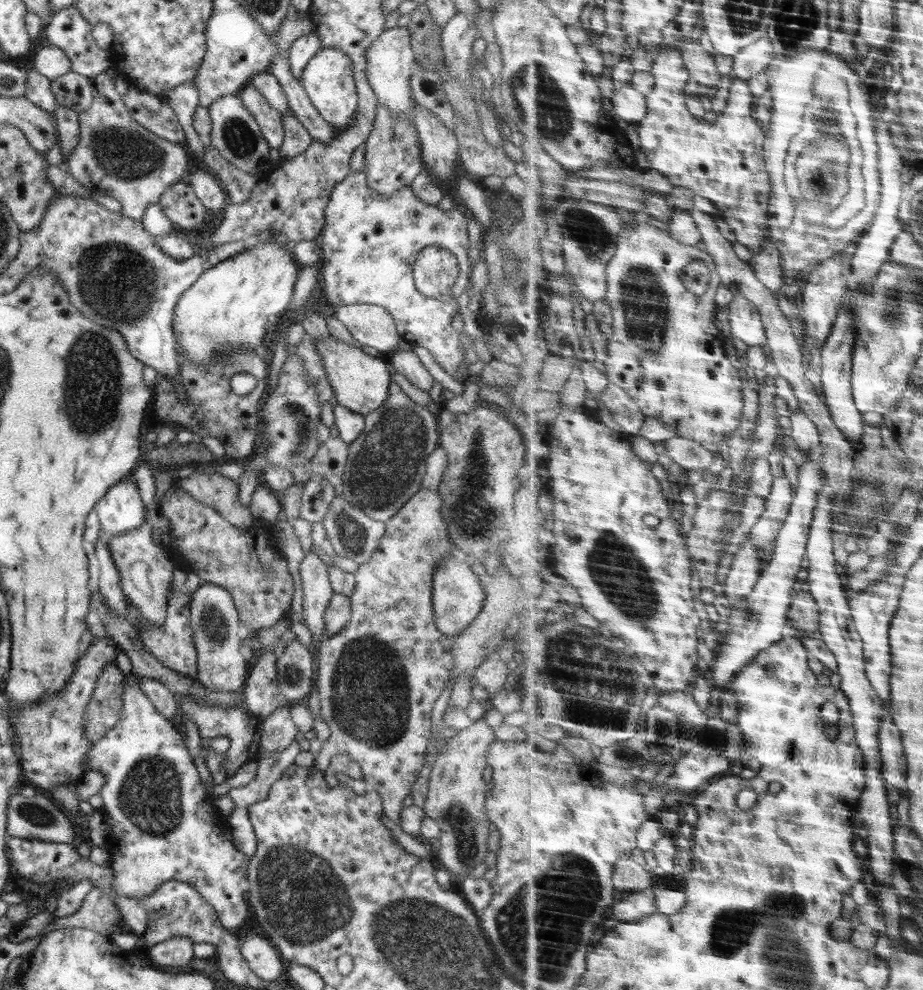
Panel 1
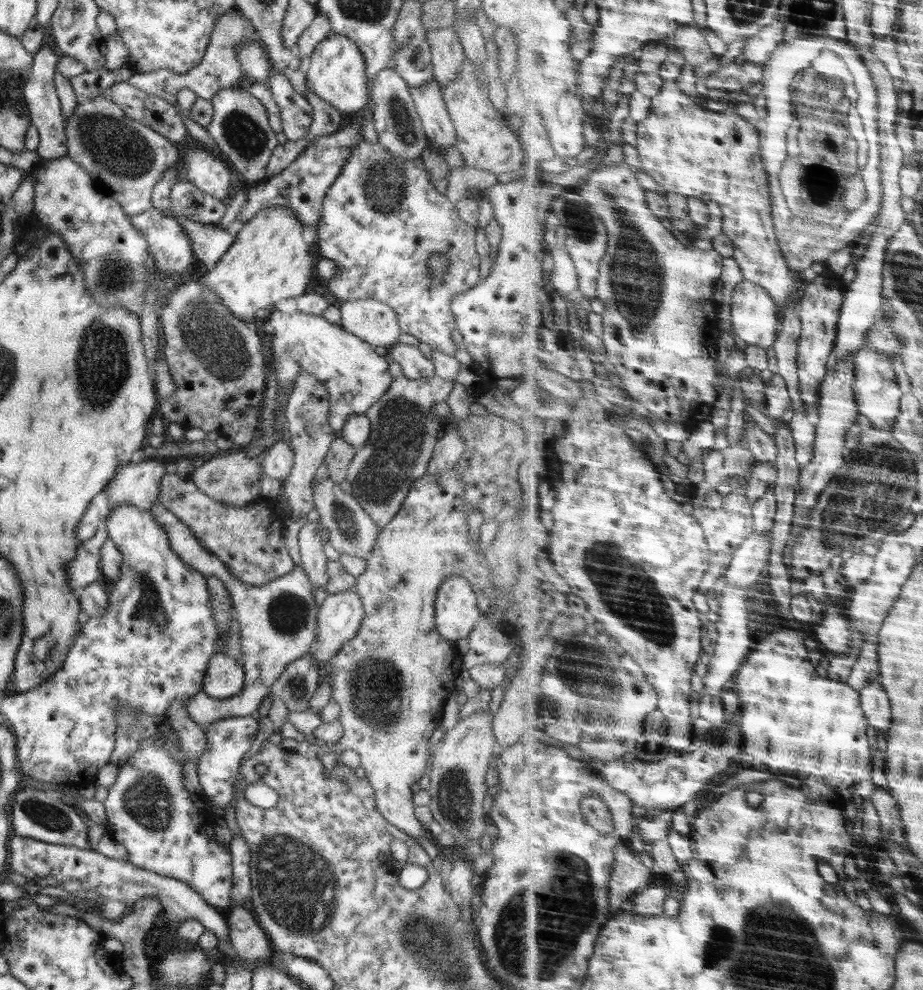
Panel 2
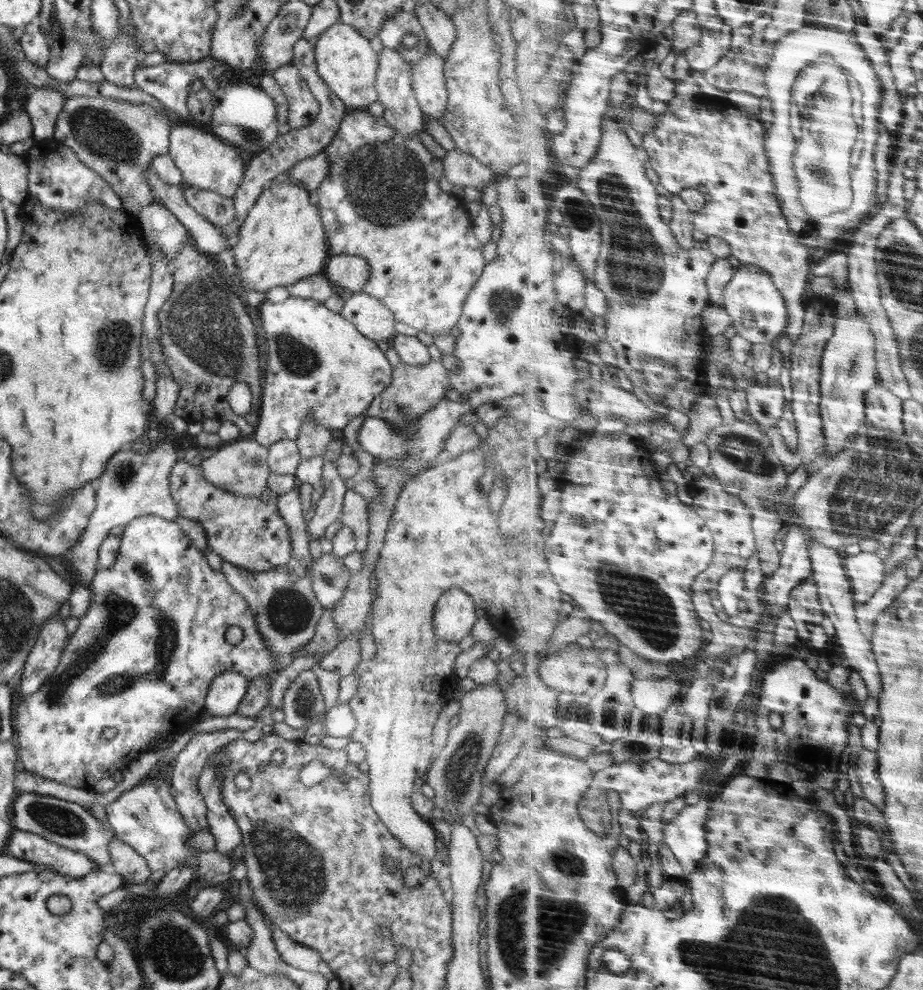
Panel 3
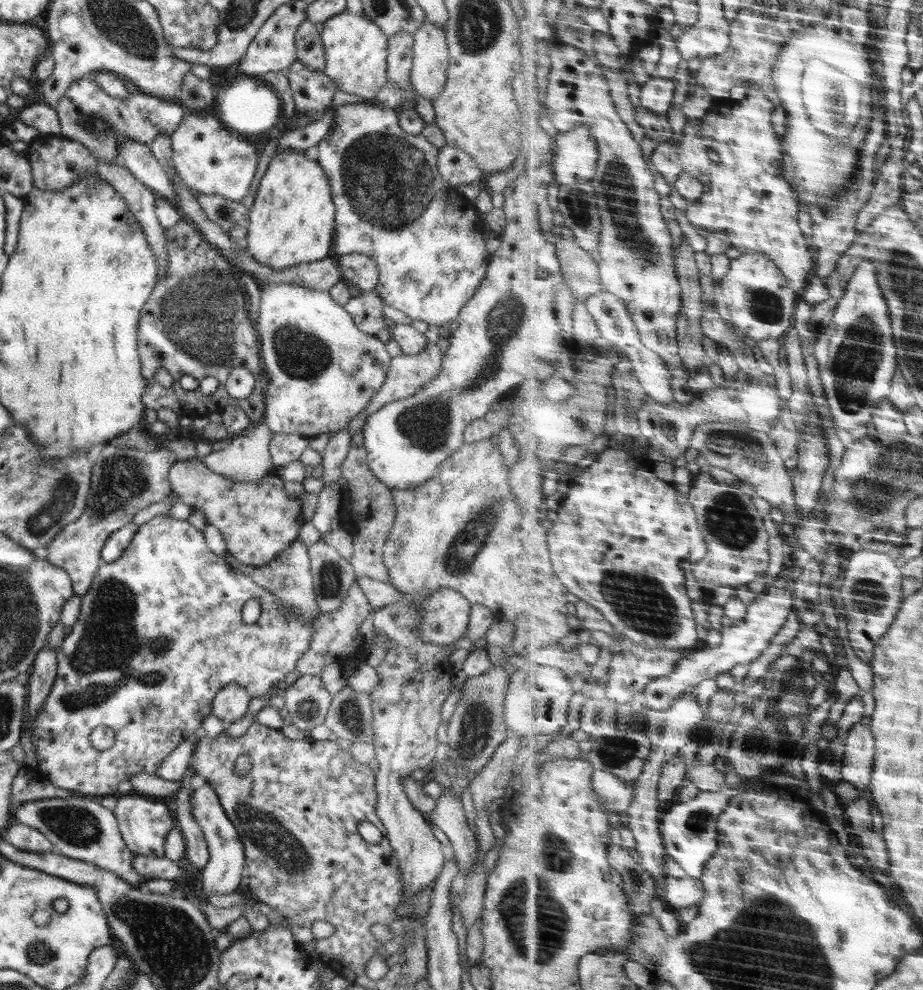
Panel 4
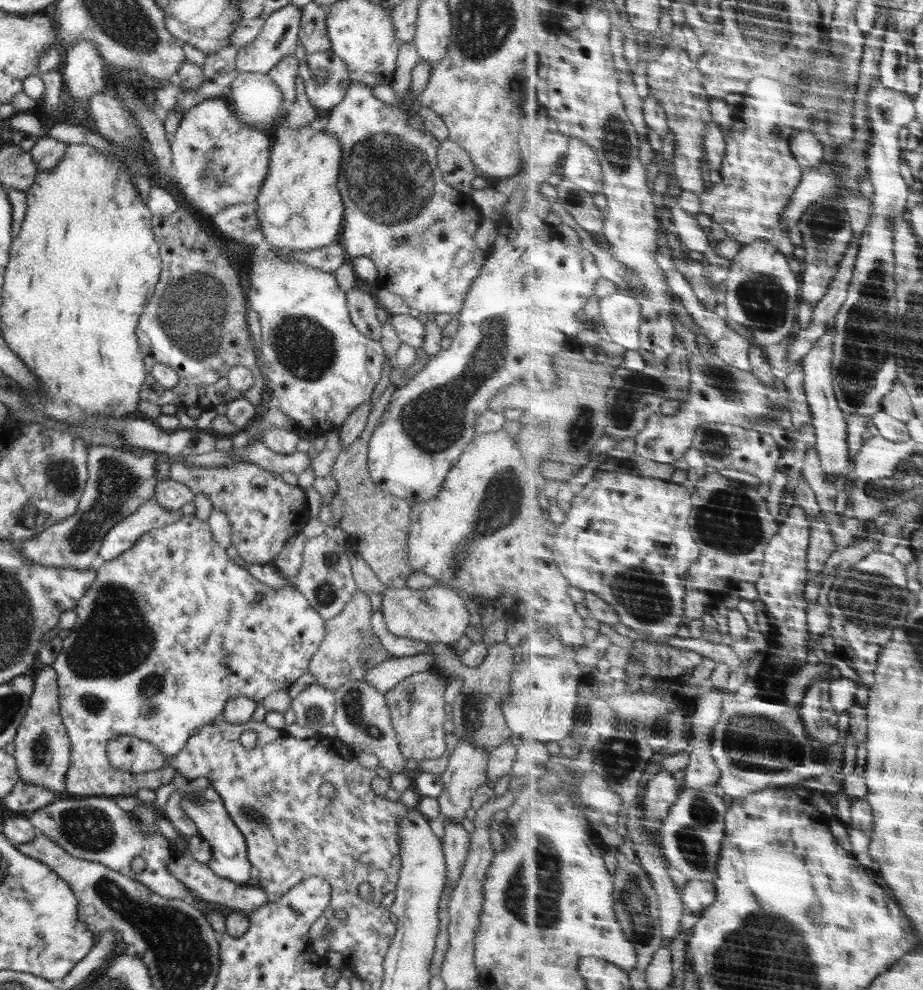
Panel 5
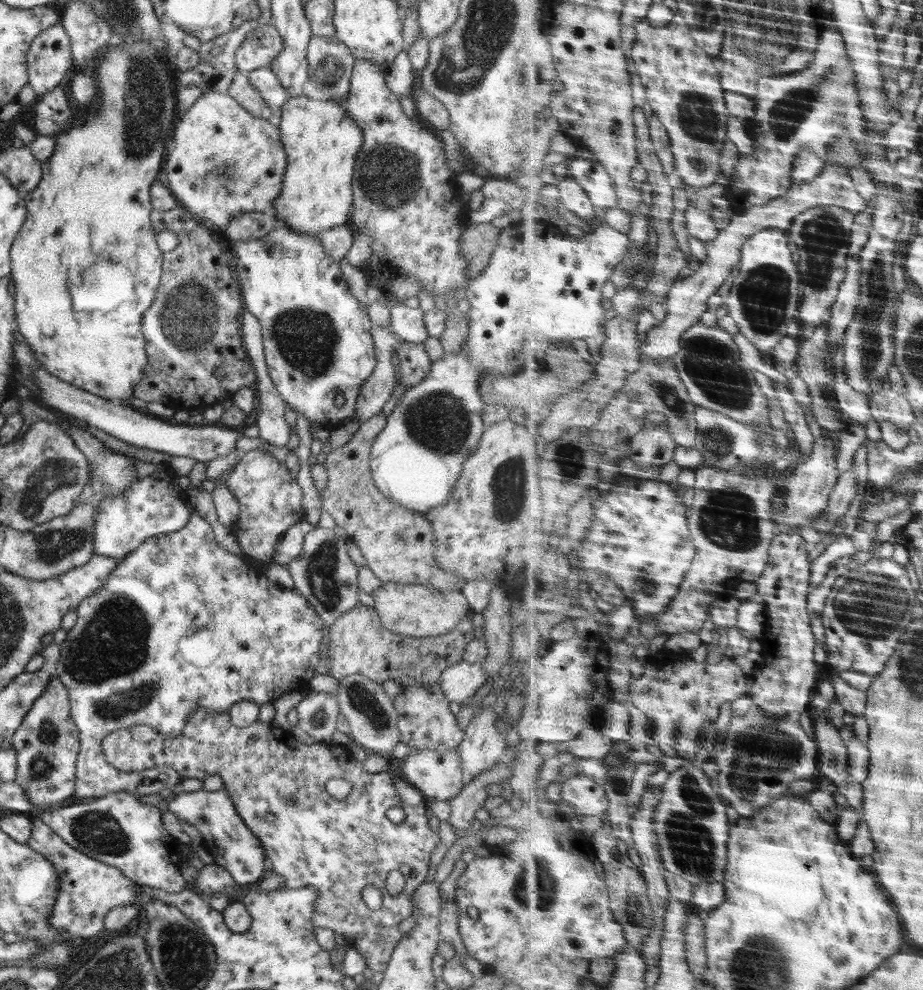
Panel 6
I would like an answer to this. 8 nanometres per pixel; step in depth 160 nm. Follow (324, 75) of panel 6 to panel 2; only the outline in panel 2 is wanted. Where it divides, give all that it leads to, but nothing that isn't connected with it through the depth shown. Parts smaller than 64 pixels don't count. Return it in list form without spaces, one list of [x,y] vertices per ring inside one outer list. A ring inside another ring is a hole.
[[[273,71],[268,86],[274,101],[280,107],[281,125],[287,140],[306,138],[313,121],[313,106],[292,89],[290,79]]]

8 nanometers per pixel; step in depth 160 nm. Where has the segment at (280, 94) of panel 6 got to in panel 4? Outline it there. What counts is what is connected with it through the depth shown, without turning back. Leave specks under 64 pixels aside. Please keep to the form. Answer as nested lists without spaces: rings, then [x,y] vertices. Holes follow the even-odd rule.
[[[246,76],[232,82],[226,88],[220,88],[218,94],[215,94],[210,111],[214,112],[214,115],[232,134],[250,138],[264,134],[276,126],[276,122],[282,114],[281,104],[282,102],[276,97],[274,90],[267,83],[264,83],[264,80]]]

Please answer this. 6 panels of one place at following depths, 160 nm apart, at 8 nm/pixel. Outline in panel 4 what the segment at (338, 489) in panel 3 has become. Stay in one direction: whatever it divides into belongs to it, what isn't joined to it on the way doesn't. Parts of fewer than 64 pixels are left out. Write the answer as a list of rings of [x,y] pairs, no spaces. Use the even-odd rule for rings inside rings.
[[[348,428],[336,431],[330,437],[321,458],[322,467],[324,467],[322,481],[325,486],[336,485],[340,481],[341,467],[350,451],[352,437]]]

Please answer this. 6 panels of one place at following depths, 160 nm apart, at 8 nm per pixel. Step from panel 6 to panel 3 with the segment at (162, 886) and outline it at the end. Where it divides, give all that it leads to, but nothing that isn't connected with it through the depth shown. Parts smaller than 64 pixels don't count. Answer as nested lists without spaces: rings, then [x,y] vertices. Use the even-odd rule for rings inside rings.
[[[19,793],[13,804],[12,817],[14,829],[46,837],[50,842],[89,856],[103,870],[114,872],[108,850],[109,842],[115,837],[114,831],[108,822],[102,823],[96,820],[89,813],[89,808],[41,794]]]

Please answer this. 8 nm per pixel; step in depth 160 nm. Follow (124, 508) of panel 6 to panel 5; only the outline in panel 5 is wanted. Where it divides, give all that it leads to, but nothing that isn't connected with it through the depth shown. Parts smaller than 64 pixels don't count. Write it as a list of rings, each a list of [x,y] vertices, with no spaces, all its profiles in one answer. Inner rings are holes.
[[[154,496],[140,505],[140,509],[136,510],[136,513],[121,518],[121,521],[106,533],[99,555],[104,561],[115,560],[125,550],[132,548],[142,534],[147,533],[148,530],[166,526],[183,516],[181,510],[168,512],[161,508]]]

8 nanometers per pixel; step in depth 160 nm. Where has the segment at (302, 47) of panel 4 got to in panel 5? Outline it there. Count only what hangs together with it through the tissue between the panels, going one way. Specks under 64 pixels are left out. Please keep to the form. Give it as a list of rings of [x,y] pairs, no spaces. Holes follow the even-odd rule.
[[[312,1],[301,7],[298,36],[299,42],[302,42],[307,54],[322,52],[331,48],[326,27],[325,10],[321,4]]]

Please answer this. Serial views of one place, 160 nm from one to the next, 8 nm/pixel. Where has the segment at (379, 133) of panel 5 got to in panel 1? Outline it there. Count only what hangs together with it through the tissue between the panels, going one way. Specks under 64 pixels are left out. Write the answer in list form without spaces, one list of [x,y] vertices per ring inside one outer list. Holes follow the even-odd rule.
[[[361,170],[360,172],[350,172],[347,177],[336,185],[331,192],[331,197],[329,198],[326,210],[325,210],[325,223],[324,229],[318,238],[318,242],[321,245],[321,256],[323,258],[322,280],[324,280],[323,286],[323,296],[326,298],[327,302],[334,306],[335,308],[339,306],[349,305],[349,304],[375,304],[376,306],[384,307],[392,316],[395,322],[395,327],[397,328],[400,338],[406,342],[413,345],[423,346],[430,351],[430,354],[434,357],[434,360],[453,378],[458,376],[458,368],[464,363],[463,358],[465,354],[463,353],[463,348],[459,341],[459,332],[452,327],[452,317],[458,312],[457,308],[459,306],[456,303],[447,303],[446,301],[440,299],[432,299],[430,297],[424,296],[416,287],[413,279],[413,264],[417,259],[417,254],[424,247],[430,245],[436,245],[437,247],[445,248],[449,250],[458,260],[458,266],[460,270],[460,275],[457,277],[455,286],[452,288],[452,299],[457,301],[457,298],[465,292],[465,286],[470,284],[468,277],[471,275],[470,260],[468,259],[468,247],[470,246],[469,235],[467,230],[467,218],[458,209],[452,208],[450,210],[442,210],[438,208],[436,204],[426,204],[422,202],[411,189],[411,186],[405,186],[400,190],[397,190],[394,194],[389,196],[382,196],[377,194],[375,190],[370,188],[367,183],[367,178],[365,172]]]

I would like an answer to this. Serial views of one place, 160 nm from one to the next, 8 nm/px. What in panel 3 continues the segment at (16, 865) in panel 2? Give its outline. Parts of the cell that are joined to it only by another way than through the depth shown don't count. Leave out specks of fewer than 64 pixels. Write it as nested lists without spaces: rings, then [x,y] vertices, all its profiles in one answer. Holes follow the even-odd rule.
[[[14,829],[5,851],[14,858],[55,868],[62,876],[82,878],[93,869],[101,868],[89,856],[64,848],[37,834]]]

